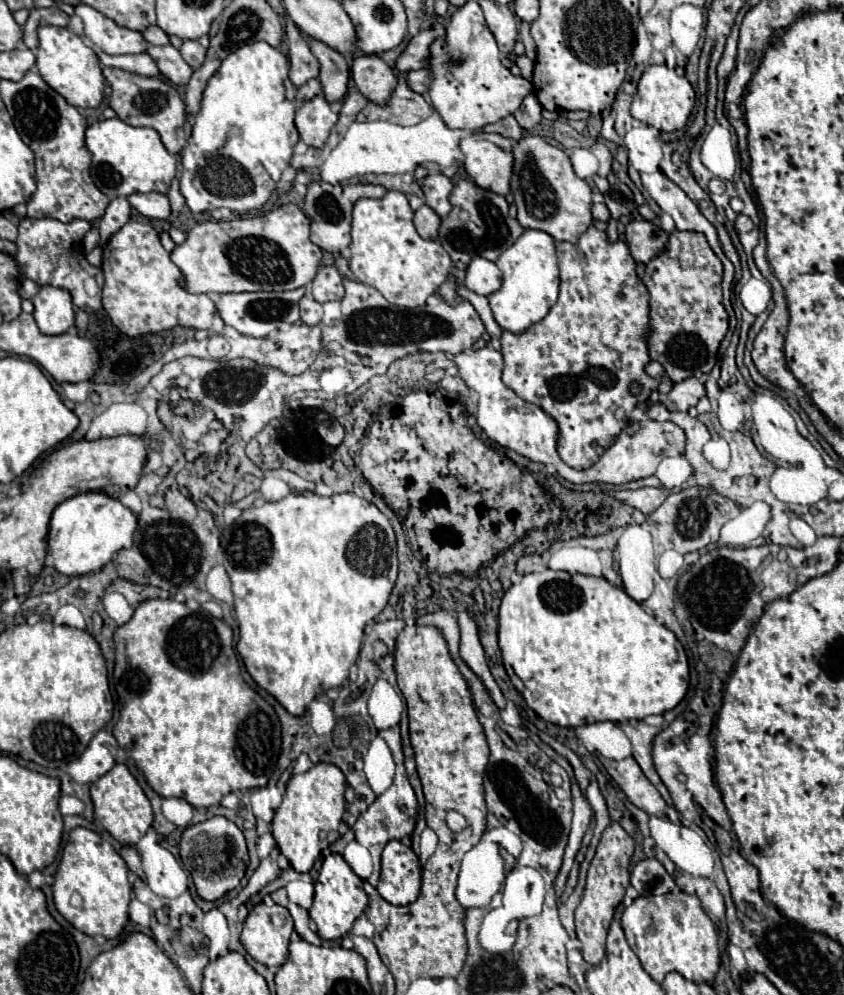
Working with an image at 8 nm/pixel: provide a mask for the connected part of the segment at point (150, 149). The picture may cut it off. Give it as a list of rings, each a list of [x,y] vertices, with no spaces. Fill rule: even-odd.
[[[119,118],[97,120],[89,124],[87,148],[93,154],[91,160],[91,178],[95,186],[109,198],[131,196],[135,192],[165,192],[177,172],[175,154],[167,152],[157,130],[153,128],[135,128]]]

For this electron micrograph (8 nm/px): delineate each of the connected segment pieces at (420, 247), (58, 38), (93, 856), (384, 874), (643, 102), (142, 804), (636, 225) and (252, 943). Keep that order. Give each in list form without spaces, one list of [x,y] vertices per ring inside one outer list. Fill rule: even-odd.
[[[389,190],[383,198],[361,198],[355,202],[351,238],[349,268],[355,278],[377,288],[387,302],[397,306],[423,306],[447,280],[453,266],[449,254],[439,242],[423,240],[417,234],[407,196],[397,190]]]
[[[61,26],[39,28],[37,70],[43,76],[43,80],[75,108],[97,108],[103,102],[105,76],[103,76],[99,58],[93,52],[93,48],[89,48],[83,42],[83,38],[79,38],[69,28],[61,28]]]
[[[75,828],[69,834],[69,840],[61,852],[61,862],[55,874],[55,882],[53,882],[53,900],[55,900],[55,908],[59,910],[59,914],[71,922],[79,932],[87,934],[87,936],[105,936],[105,938],[117,938],[119,932],[125,928],[127,922],[127,906],[131,900],[131,884],[127,878],[129,870],[127,864],[123,862],[123,858],[113,850],[113,846],[109,842],[103,842],[99,838],[97,832],[87,830],[87,828]],[[79,894],[83,900],[83,906],[75,908],[71,904],[71,896]]]
[[[391,840],[381,854],[379,894],[397,906],[411,904],[421,894],[421,864],[411,846]]]
[[[661,64],[661,66],[649,66],[643,72],[637,86],[637,94],[633,96],[631,116],[657,128],[659,132],[675,132],[685,128],[693,106],[695,106],[695,92],[689,80],[685,76],[677,76],[675,70]]]
[[[115,764],[111,772],[107,772],[95,784],[91,784],[91,800],[95,820],[123,846],[135,846],[153,824],[151,804],[125,764]]]
[[[631,220],[625,228],[625,242],[631,250],[633,260],[647,264],[667,246],[667,234],[647,220]]]
[[[257,904],[243,926],[241,944],[267,968],[279,968],[287,960],[289,936],[293,932],[291,914],[283,906]]]

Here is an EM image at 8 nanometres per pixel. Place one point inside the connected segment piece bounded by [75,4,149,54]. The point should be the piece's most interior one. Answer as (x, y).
(115, 39)

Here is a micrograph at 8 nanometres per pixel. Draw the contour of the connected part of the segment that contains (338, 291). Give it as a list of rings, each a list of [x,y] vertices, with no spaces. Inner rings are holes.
[[[321,266],[317,276],[311,284],[313,296],[317,302],[329,302],[329,300],[343,300],[343,278],[335,266]]]

